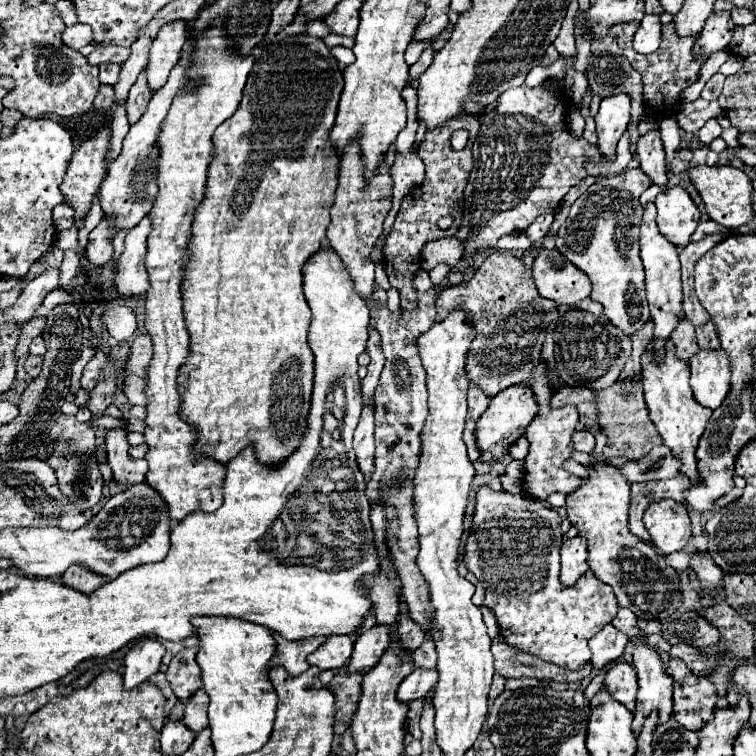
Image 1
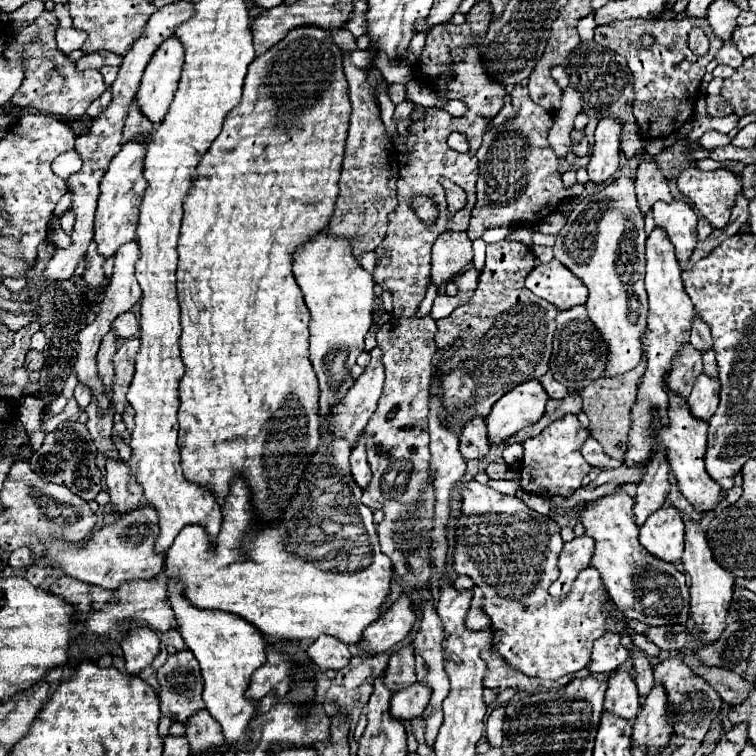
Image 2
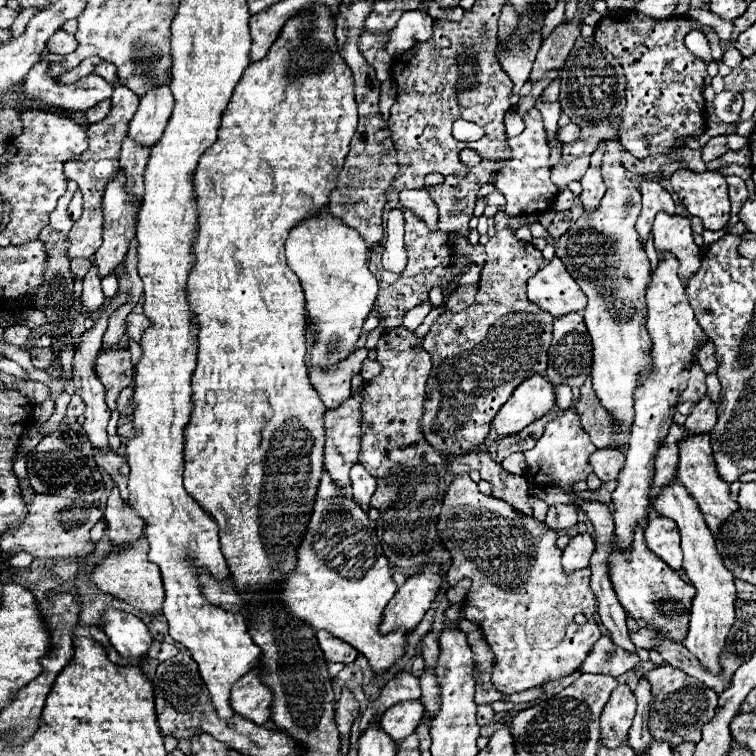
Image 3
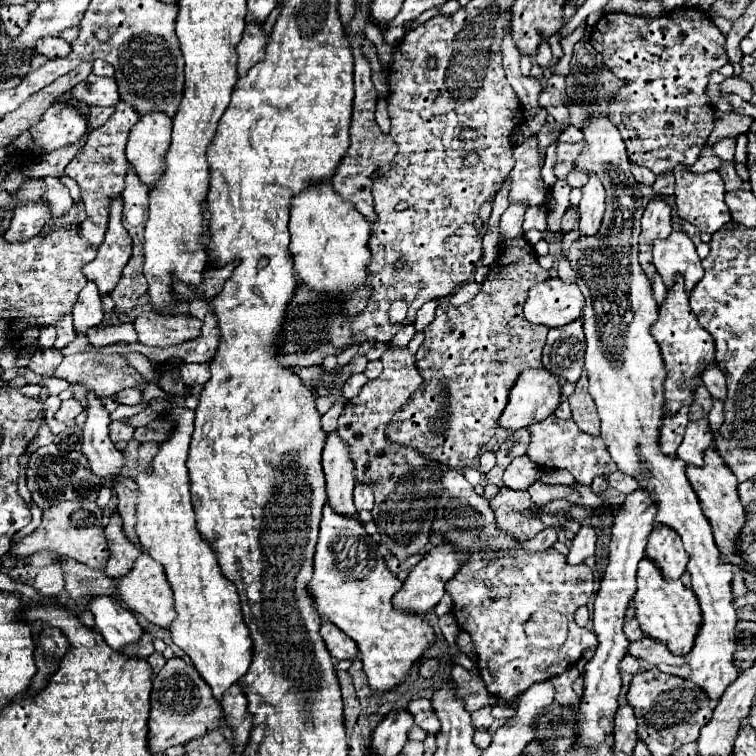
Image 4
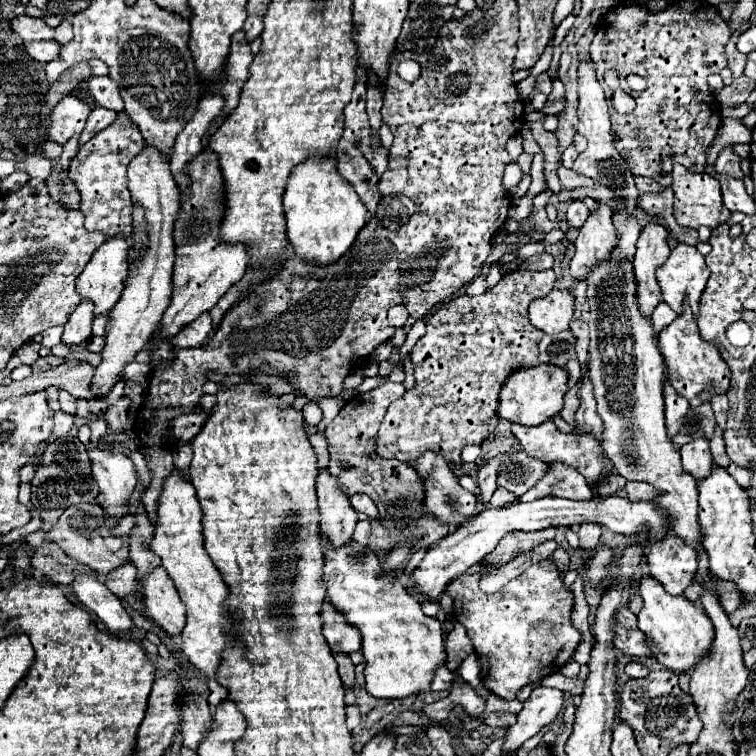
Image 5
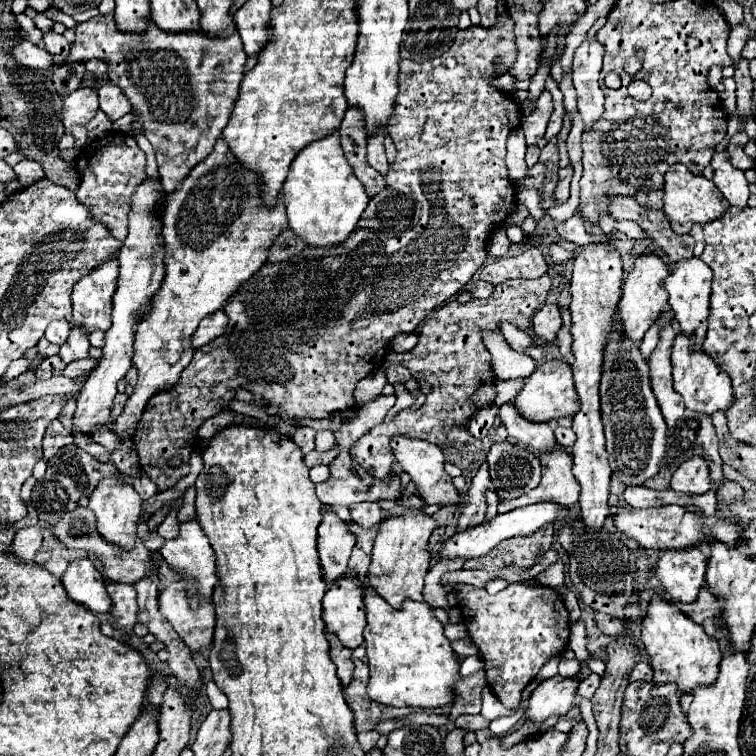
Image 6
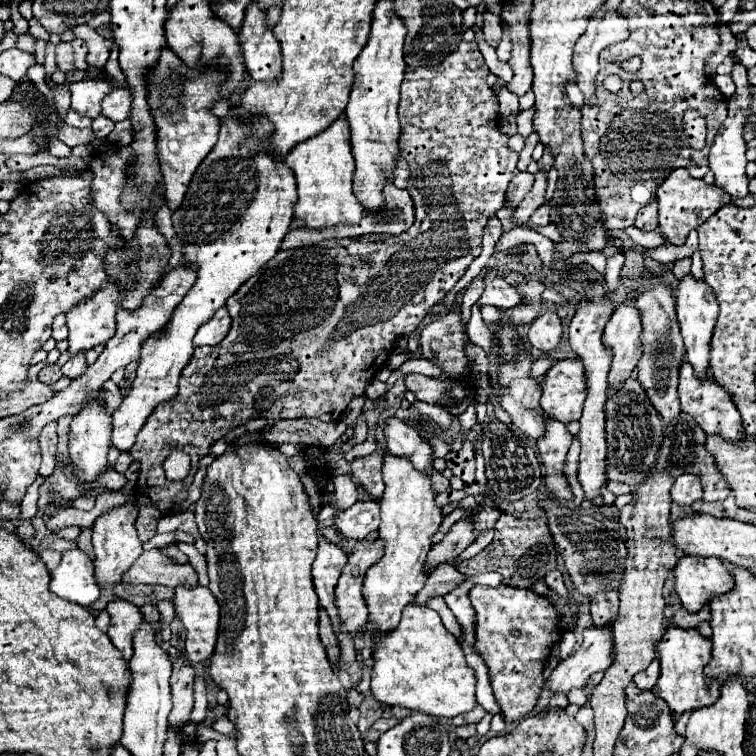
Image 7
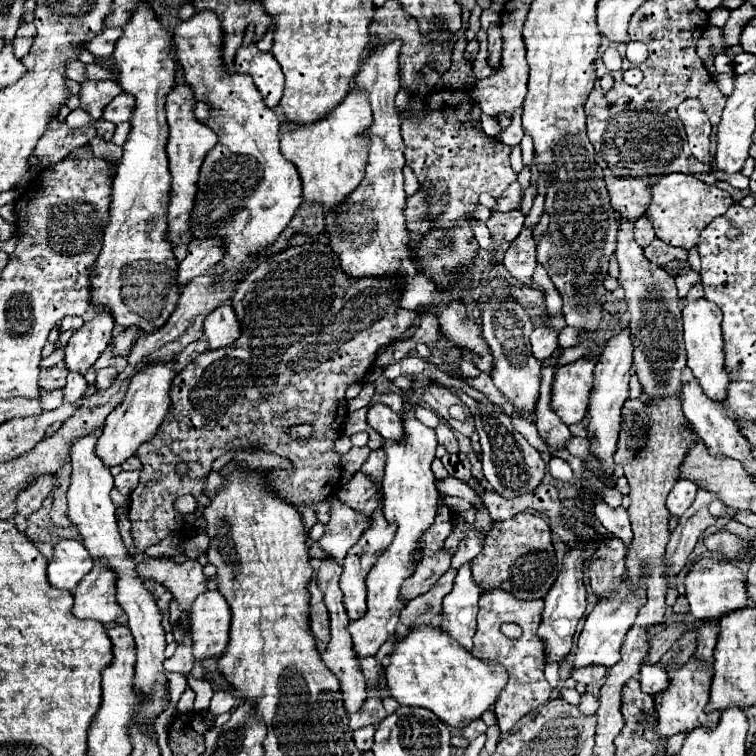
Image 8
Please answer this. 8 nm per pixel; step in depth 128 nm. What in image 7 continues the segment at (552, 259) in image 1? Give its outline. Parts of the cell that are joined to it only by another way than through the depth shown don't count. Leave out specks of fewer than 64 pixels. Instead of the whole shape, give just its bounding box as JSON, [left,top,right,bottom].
[528,310,562,352]

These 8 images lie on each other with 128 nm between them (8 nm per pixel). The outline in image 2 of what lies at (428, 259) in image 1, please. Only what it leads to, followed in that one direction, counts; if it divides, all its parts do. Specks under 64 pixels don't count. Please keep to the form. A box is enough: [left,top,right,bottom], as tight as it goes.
[432,232,472,282]

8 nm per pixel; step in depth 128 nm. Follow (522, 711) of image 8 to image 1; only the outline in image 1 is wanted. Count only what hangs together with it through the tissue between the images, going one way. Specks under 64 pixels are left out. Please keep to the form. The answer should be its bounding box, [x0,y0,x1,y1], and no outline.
[464,486,618,670]

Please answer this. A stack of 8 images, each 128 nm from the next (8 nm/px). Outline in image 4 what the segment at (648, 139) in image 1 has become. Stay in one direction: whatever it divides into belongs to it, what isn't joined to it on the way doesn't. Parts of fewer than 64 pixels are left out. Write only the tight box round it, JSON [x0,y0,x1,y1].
[640,196,672,280]

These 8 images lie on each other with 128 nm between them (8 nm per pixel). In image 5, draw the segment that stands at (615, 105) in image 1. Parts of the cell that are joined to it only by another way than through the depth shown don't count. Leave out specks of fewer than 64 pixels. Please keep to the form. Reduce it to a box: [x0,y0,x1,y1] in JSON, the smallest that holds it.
[570,200,616,280]

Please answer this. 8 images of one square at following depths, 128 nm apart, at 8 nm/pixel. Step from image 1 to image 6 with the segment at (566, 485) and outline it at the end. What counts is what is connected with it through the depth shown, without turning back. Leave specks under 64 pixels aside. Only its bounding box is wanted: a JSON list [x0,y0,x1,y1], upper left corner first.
[500,402,558,454]

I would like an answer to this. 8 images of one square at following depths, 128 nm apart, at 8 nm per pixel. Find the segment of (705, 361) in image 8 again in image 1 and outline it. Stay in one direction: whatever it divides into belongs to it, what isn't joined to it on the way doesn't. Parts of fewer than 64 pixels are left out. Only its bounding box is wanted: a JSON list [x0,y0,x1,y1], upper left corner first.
[656,186,700,246]

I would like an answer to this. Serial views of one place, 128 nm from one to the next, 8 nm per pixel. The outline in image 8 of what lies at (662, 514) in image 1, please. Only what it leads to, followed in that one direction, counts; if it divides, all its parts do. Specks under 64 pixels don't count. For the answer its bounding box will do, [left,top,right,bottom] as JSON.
[686,556,748,620]

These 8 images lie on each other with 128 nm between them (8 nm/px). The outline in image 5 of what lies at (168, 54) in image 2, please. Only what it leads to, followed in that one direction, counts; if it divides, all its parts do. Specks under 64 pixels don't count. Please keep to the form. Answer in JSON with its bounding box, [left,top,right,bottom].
[92,144,180,396]

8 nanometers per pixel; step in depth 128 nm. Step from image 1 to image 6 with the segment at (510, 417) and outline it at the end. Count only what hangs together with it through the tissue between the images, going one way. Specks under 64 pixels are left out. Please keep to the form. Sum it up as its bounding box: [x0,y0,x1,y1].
[512,360,580,422]

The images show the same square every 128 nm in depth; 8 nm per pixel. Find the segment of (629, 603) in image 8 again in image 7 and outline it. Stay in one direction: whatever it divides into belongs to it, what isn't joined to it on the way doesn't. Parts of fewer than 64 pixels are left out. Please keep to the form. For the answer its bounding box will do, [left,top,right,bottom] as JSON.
[548,628,612,696]

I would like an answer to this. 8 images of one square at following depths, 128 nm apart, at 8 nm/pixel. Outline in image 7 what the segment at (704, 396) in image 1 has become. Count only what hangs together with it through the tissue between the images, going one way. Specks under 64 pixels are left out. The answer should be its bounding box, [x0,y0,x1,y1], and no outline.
[672,474,702,506]

